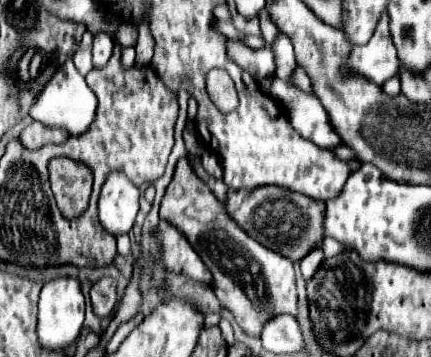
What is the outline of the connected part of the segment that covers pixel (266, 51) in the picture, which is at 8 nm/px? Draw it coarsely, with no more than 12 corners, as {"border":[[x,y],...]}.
{"border":[[239,41],[229,53],[257,81],[275,73],[271,47],[251,49]]}

